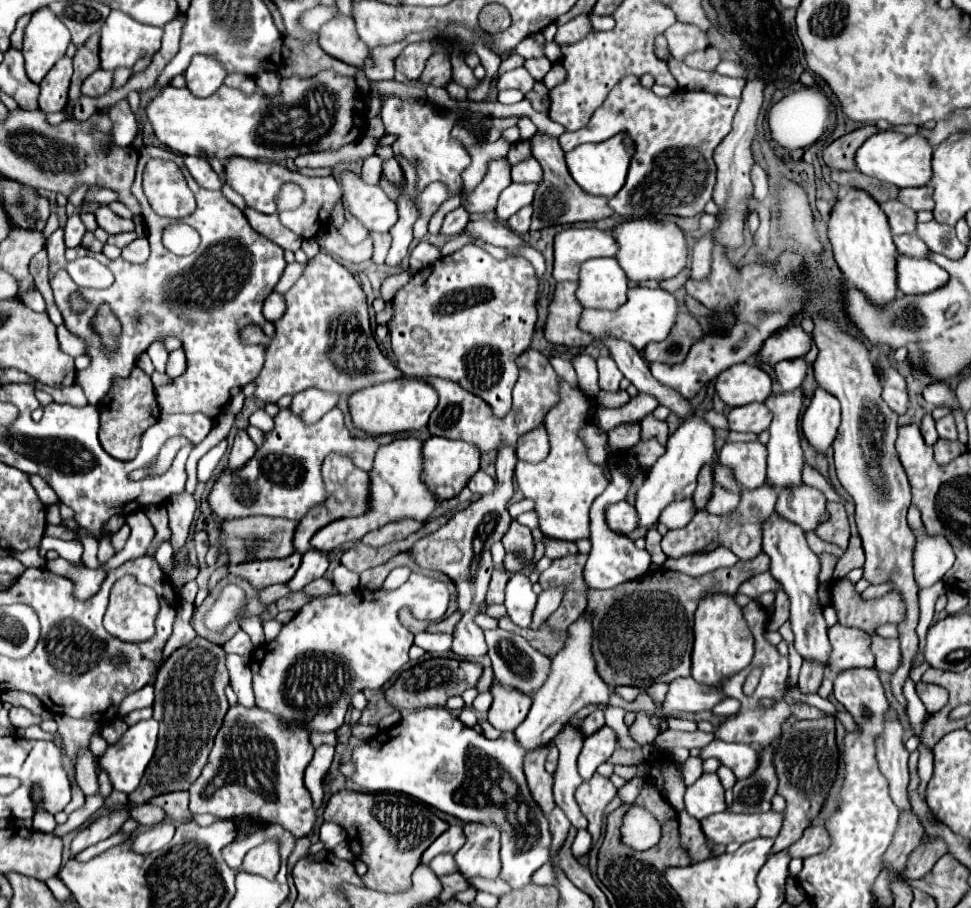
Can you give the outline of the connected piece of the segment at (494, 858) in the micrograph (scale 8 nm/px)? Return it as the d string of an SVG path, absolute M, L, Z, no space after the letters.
M466 823L466 843L454 855L460 873L470 879L472 875L496 879L500 871L500 831L494 825Z

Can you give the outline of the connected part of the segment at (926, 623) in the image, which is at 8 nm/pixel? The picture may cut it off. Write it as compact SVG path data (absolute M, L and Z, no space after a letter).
M938 581L936 585L932 585L930 589L922 589L920 591L920 623L918 623L918 635L920 635L920 651L918 651L918 659L914 663L920 665L922 663L922 647L924 647L924 635L932 623L932 617L934 617L934 603L936 599L946 593L946 585L942 581Z

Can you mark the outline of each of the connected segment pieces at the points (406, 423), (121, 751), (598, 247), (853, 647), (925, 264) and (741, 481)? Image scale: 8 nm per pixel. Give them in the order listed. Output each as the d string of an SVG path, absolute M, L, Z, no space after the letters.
M400 377L360 389L350 395L348 403L352 421L358 429L364 429L372 435L382 435L382 433L414 431L426 427L430 413L438 405L438 393L428 381L420 377Z
M146 719L130 727L120 743L106 749L100 759L100 769L108 771L116 791L132 793L140 785L140 779L154 757L156 741L158 723L156 719Z
M584 227L564 229L554 239L554 279L576 281L580 265L594 257L616 257L618 243L606 231Z
M836 623L828 629L832 653L828 661L828 673L834 677L848 669L874 667L872 653L868 651L868 633L856 627L846 627Z
M900 255L896 259L896 271L898 289L906 295L932 293L948 283L948 273L928 259L912 259Z
M758 441L726 443L718 453L718 461L720 465L732 469L732 475L736 483L742 487L742 491L752 491L764 485L766 447Z

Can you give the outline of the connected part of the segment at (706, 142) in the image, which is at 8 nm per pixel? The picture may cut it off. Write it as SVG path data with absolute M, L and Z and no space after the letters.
M624 77L610 91L608 99L594 111L588 125L580 131L564 133L560 137L560 145L564 151L572 151L582 143L598 143L606 141L618 133L628 133L636 145L636 153L630 161L630 171L626 183L620 193L608 199L608 205L614 209L614 215L626 219L644 219L654 215L678 215L678 217L694 217L704 213L704 205L712 199L712 191L716 185L716 163L712 159L714 149L720 141L732 131L732 119L738 111L740 99L714 95L708 91L678 91L670 97L656 97L652 91L642 87L638 77Z

